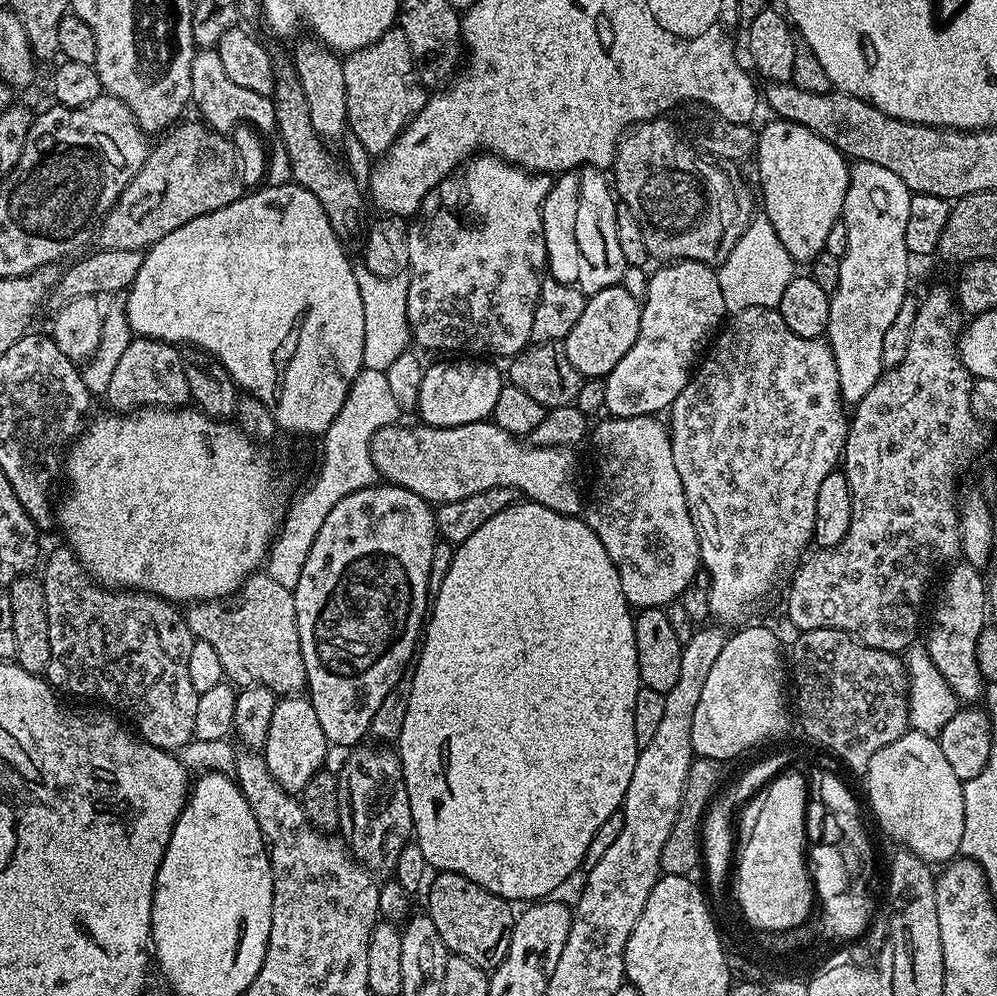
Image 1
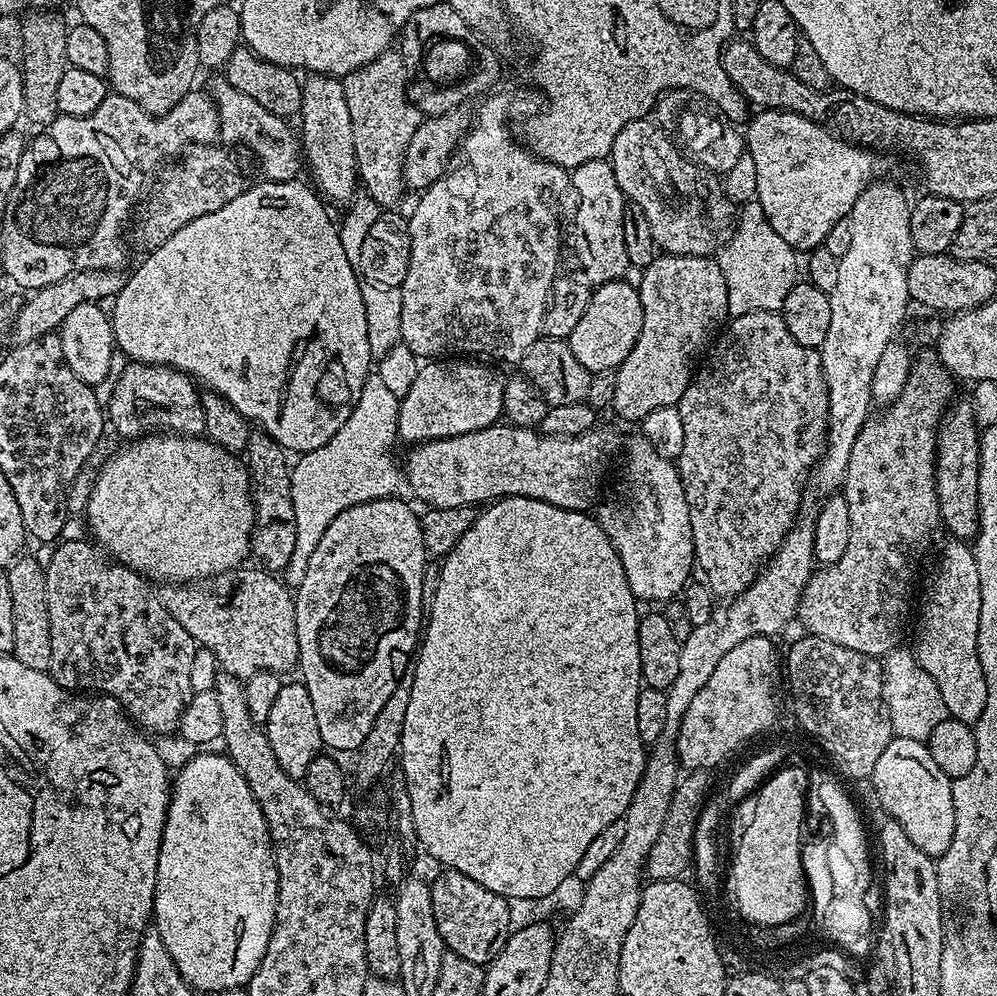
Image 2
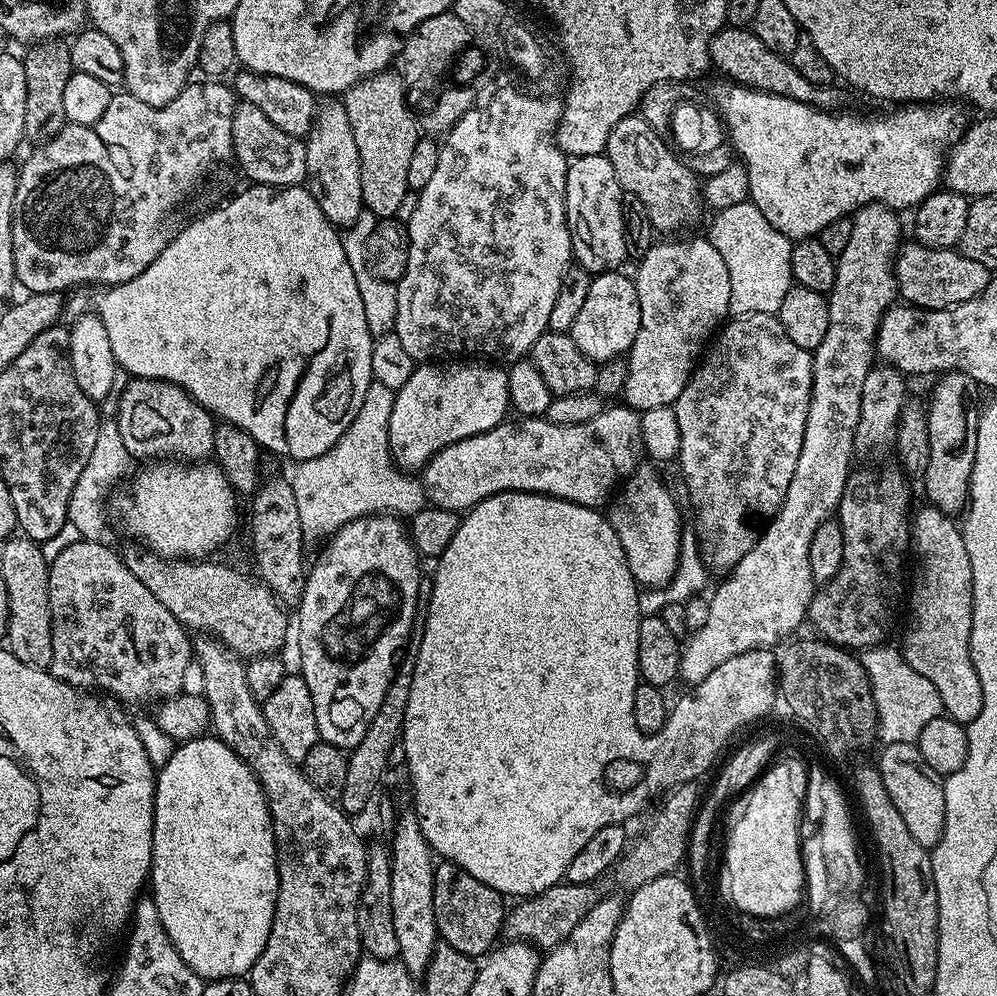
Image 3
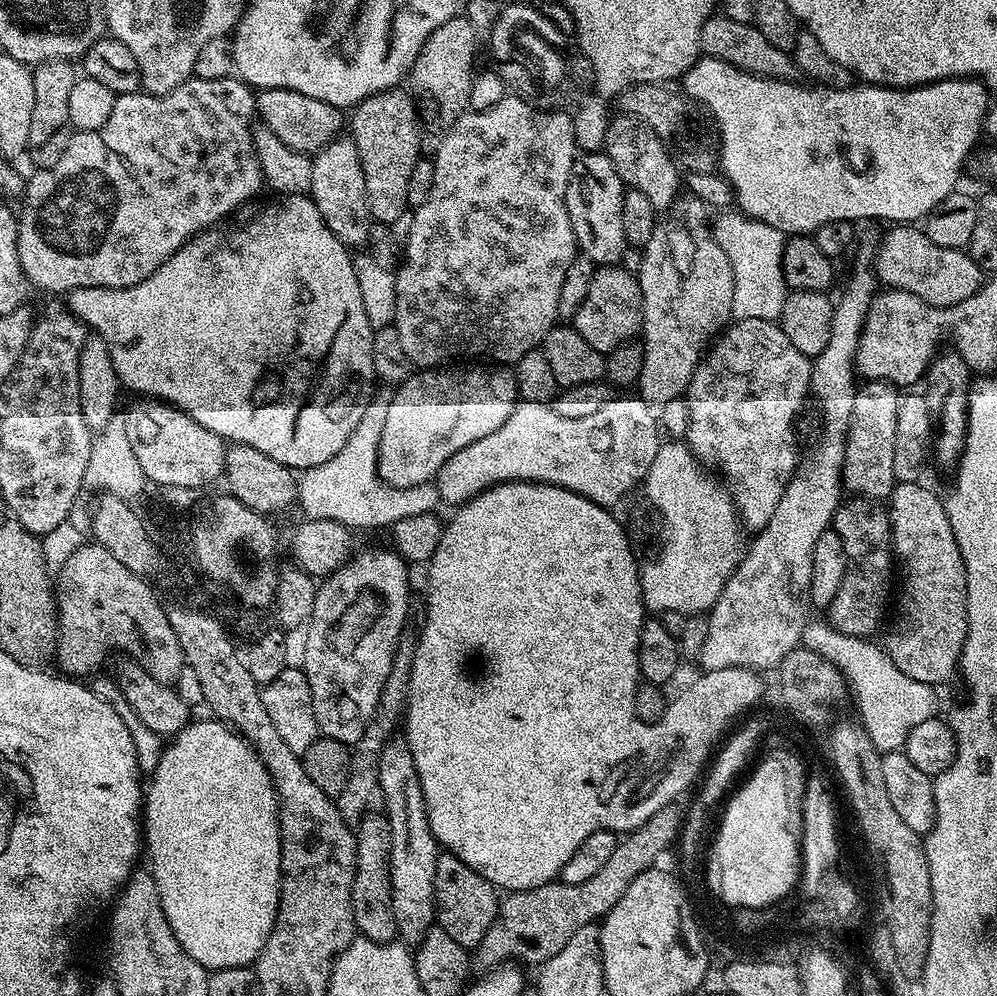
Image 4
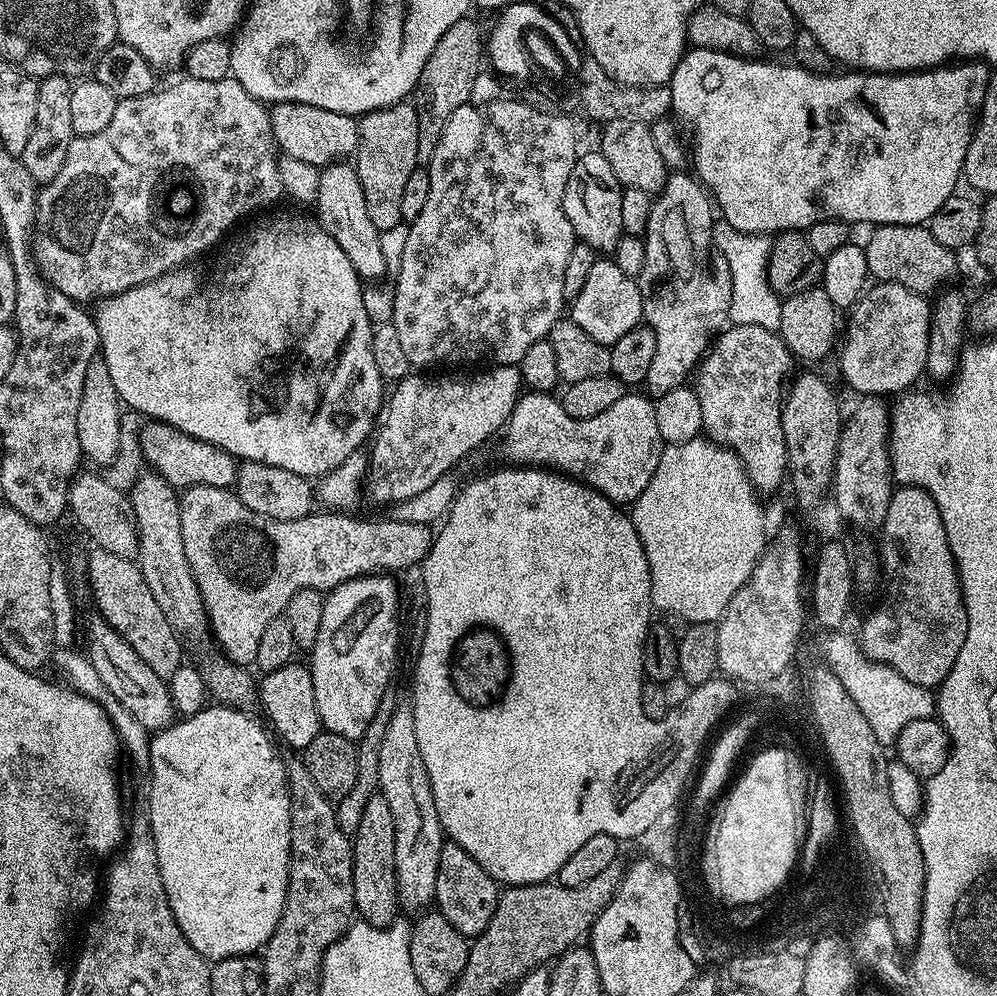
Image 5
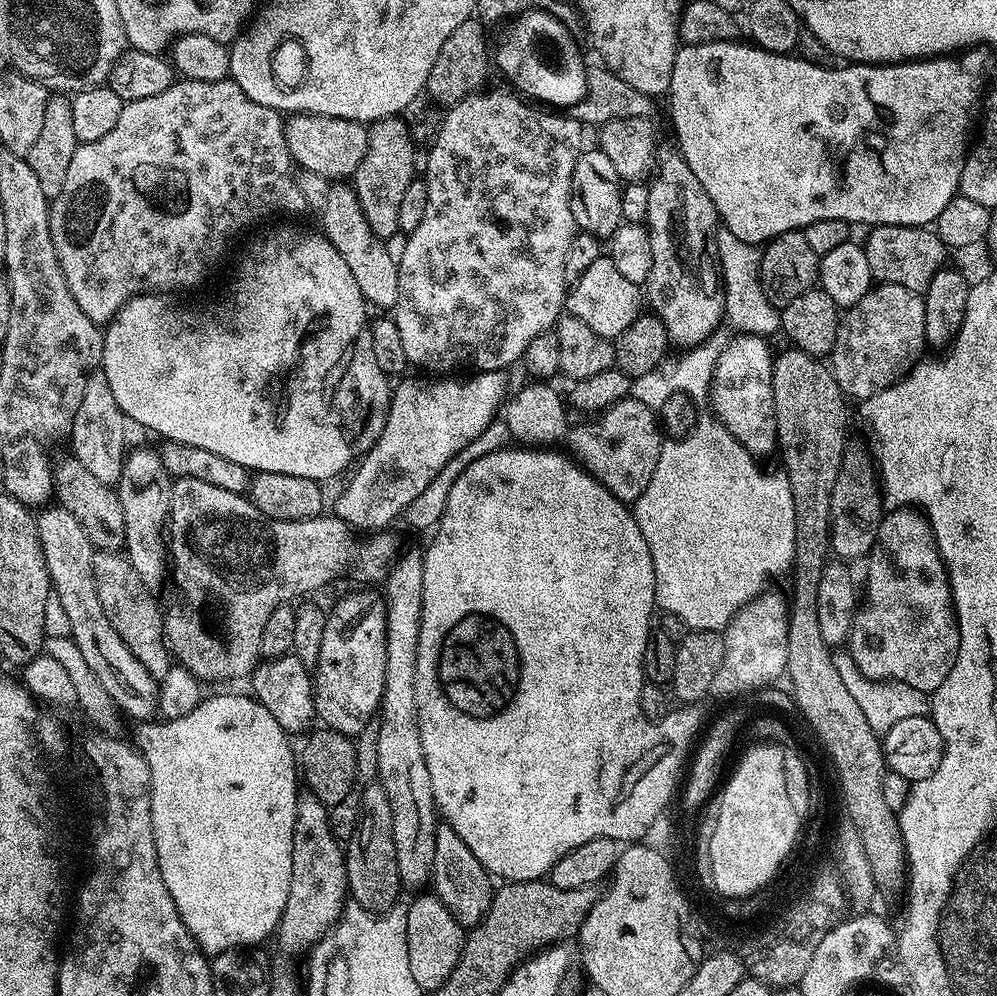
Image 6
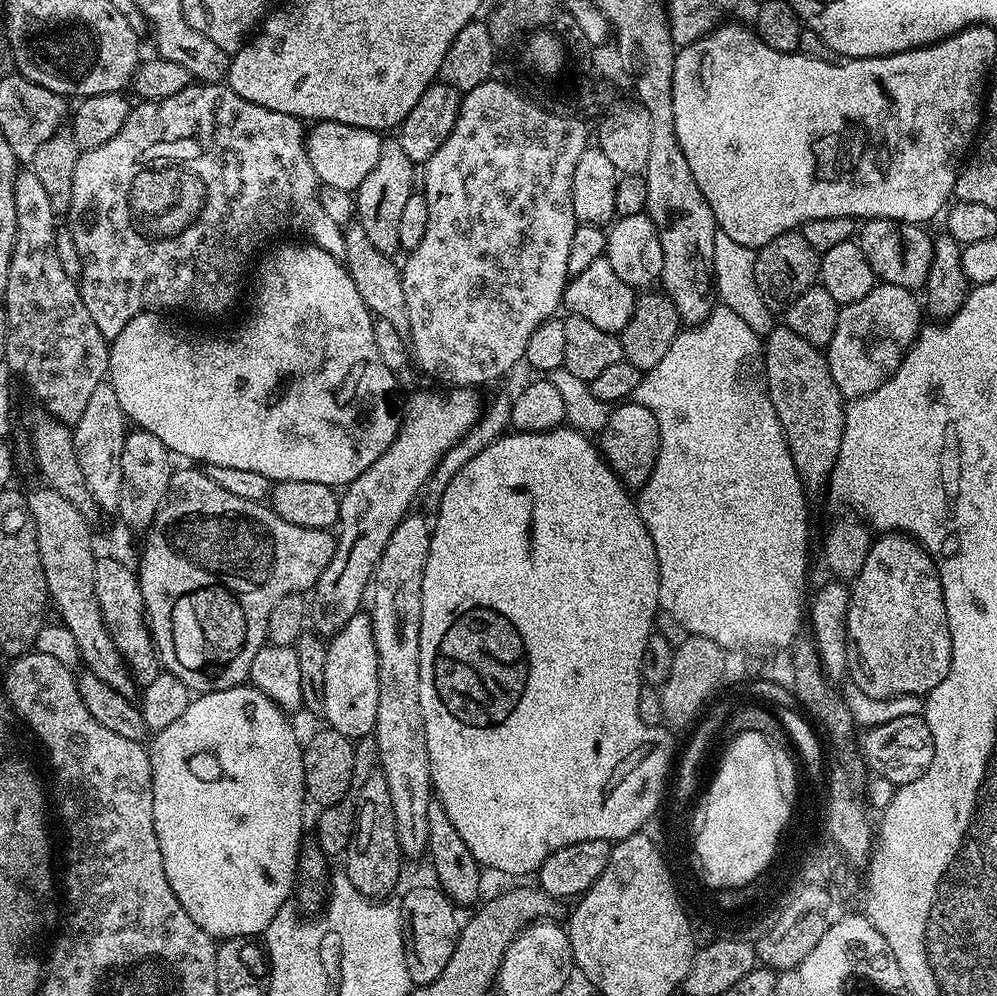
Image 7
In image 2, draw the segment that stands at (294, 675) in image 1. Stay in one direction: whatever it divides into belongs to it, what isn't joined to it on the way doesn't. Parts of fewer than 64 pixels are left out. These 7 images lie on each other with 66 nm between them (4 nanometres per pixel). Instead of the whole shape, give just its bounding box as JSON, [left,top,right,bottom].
[158,566,300,682]

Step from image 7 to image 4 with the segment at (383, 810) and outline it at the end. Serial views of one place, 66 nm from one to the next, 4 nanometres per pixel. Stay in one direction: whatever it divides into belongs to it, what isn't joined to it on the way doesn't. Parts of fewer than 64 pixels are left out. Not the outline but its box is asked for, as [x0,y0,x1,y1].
[351,813,399,944]

